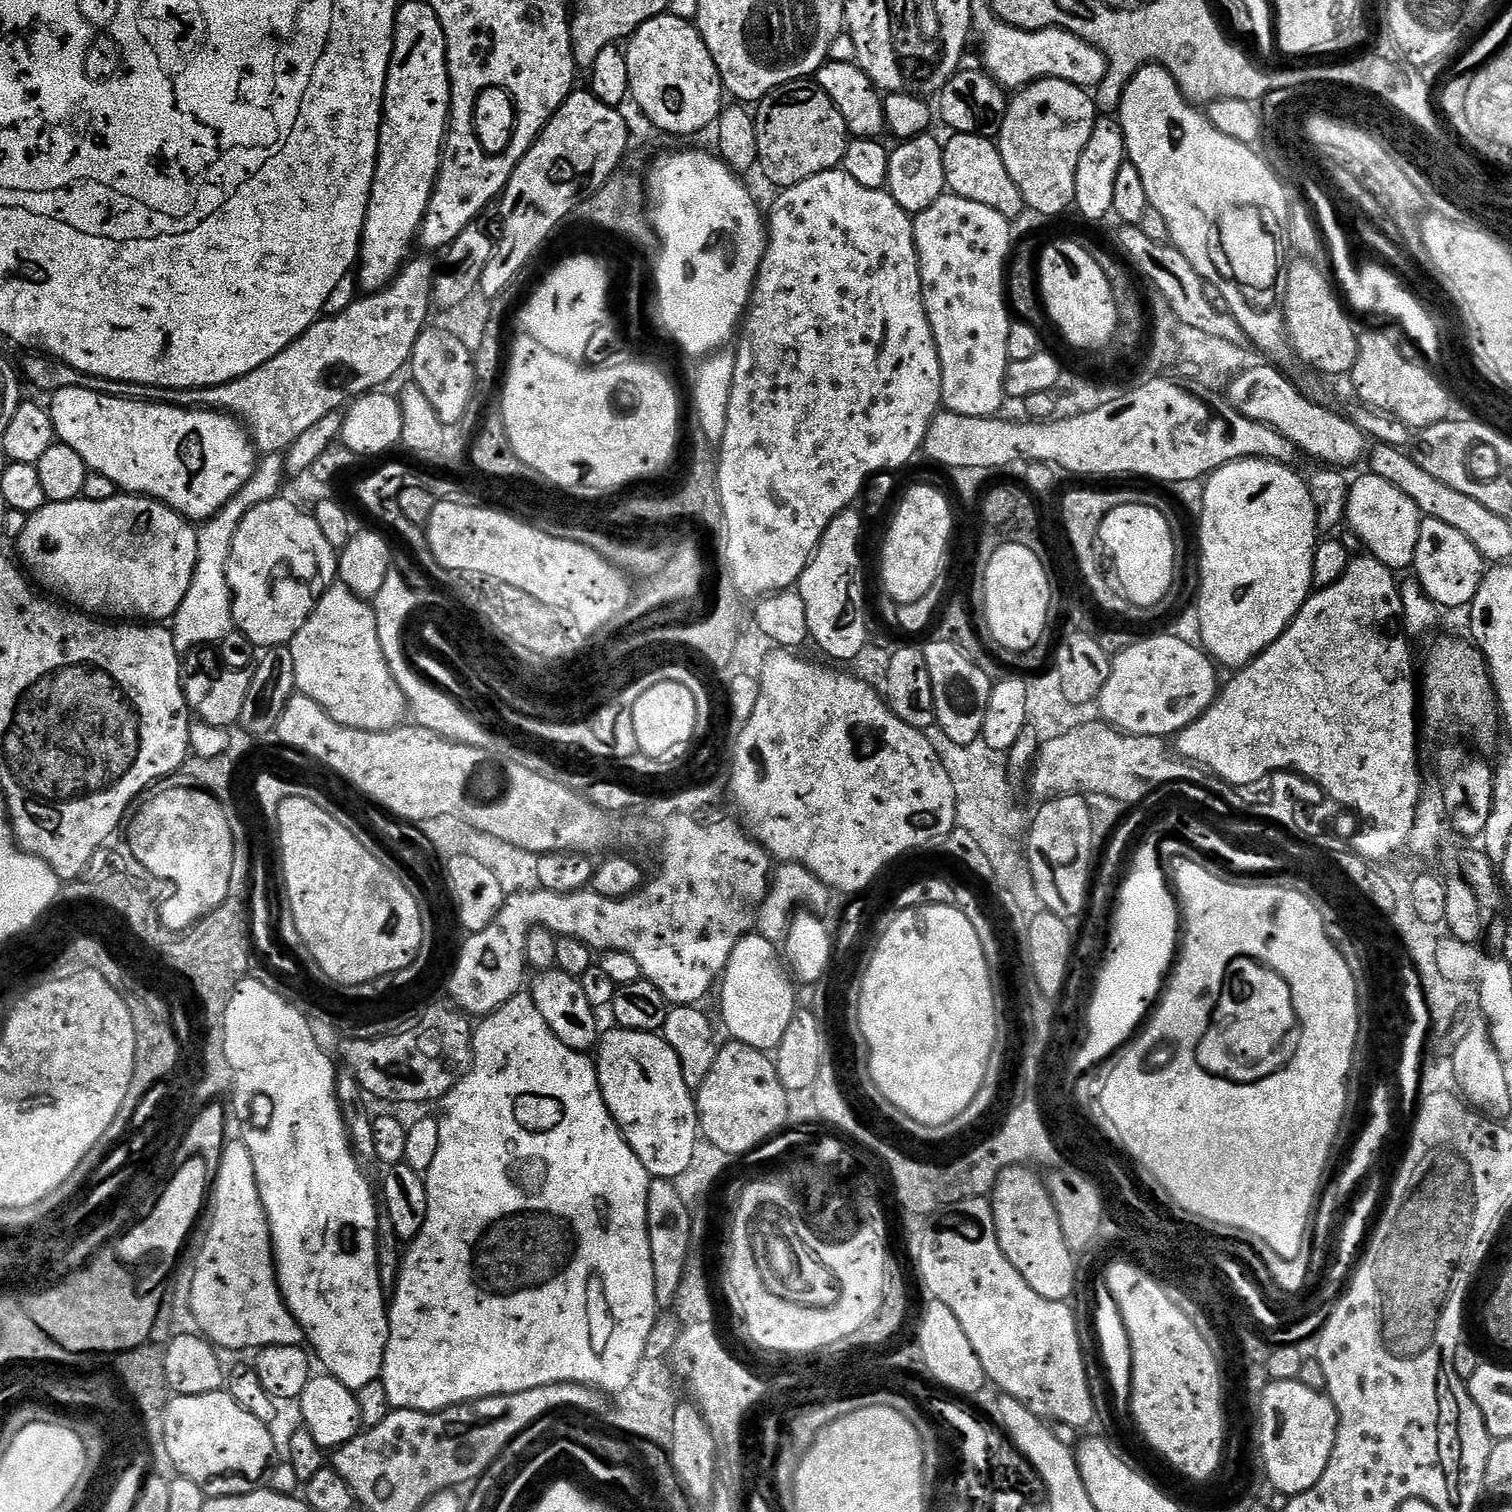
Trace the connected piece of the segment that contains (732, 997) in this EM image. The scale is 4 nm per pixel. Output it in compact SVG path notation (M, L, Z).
M759 934L742 937L738 946L734 946L730 954L730 962L718 984L720 1016L724 1019L725 1026L728 1027L727 1035L733 1040L741 1040L746 1046L754 1046L759 1052L775 1050L782 1042L782 1034L786 1034L786 1026L790 1026L790 1022L796 1017L798 1011L795 987L797 988L797 985L775 943Z

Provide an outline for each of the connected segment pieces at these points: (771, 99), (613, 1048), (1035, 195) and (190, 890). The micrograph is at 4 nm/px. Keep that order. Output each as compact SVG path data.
M815 79L791 80L789 84L778 86L755 105L754 117L758 168L759 171L764 171L764 176L770 183L777 184L777 189L783 190L798 182L806 182L806 178L814 178L814 174L831 172L843 165L850 139L846 118L842 118L838 106L834 106L826 90L822 90Z
M612 1026L608 1033L599 1037L594 1049L594 1063L602 1098L626 1138L630 1150L642 1162L649 1177L658 1180L679 1181L682 1174L692 1165L698 1147L698 1117L693 1089L686 1086L682 1078L682 1066L678 1054L664 1041L663 1035L654 1032L635 1032L629 1028Z
M1035 80L1019 89L1009 99L1004 121L1000 123L998 147L1010 178L1018 186L1025 209L1040 216L1060 216L1074 204L1074 174L1078 174L1078 158L1086 150L1086 142L1098 119L1096 101L1085 89L1065 80Z
M178 787L163 794L150 796L148 802L129 819L128 844L133 861L154 876L174 887L158 911L158 919L170 934L179 934L195 927L203 916L213 912L229 894L230 874L233 873L232 822L228 820L226 806L208 791L197 787Z

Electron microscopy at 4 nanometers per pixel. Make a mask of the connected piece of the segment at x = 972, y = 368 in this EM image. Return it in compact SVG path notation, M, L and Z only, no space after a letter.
M951 194L940 196L934 206L915 213L912 222L920 263L922 302L942 366L942 404L954 414L992 418L1006 404L1004 379L1009 361L1006 342L1014 322L1006 299L1006 265L1014 248L1012 227L998 210L990 210L990 206L982 206L982 202L970 202Z

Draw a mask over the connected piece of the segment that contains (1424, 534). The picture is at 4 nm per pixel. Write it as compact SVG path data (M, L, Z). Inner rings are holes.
M1424 518L1418 530L1411 571L1424 594L1441 609L1464 610L1471 605L1480 581L1484 579L1486 562L1466 539L1466 534L1454 530L1454 526L1446 526L1446 522Z

